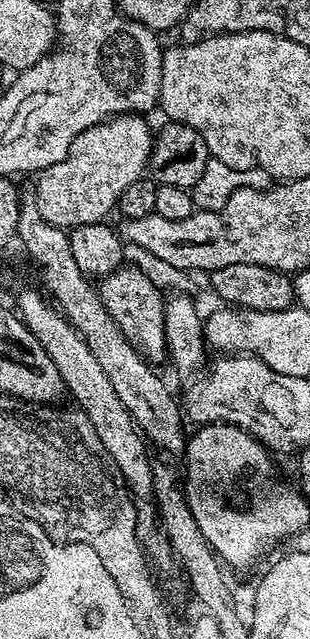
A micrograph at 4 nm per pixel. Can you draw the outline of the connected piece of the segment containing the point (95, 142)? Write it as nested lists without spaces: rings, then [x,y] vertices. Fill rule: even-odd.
[[[124,114],[89,126],[69,146],[69,154],[38,173],[33,208],[53,226],[70,230],[82,224],[98,224],[116,211],[121,190],[133,186],[148,171],[153,128],[139,114]]]

